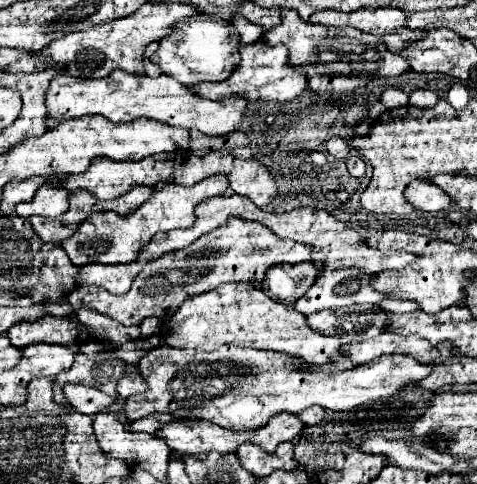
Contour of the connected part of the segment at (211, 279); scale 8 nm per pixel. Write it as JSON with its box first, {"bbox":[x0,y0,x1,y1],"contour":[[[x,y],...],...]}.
{"bbox":[67,217,311,325],"contour":[[[229,217],[225,225],[201,235],[193,245],[165,253],[159,259],[145,263],[143,271],[135,277],[133,287],[127,293],[113,295],[97,287],[77,287],[67,301],[73,309],[91,307],[103,315],[109,315],[111,319],[117,319],[121,325],[139,325],[145,317],[169,319],[177,311],[177,305],[181,305],[185,299],[191,299],[203,291],[211,291],[221,283],[243,281],[257,285],[257,281],[263,279],[265,269],[271,265],[303,261],[311,261],[309,245],[291,239],[279,239],[273,235],[273,231],[265,229],[265,225],[257,221]]]}

